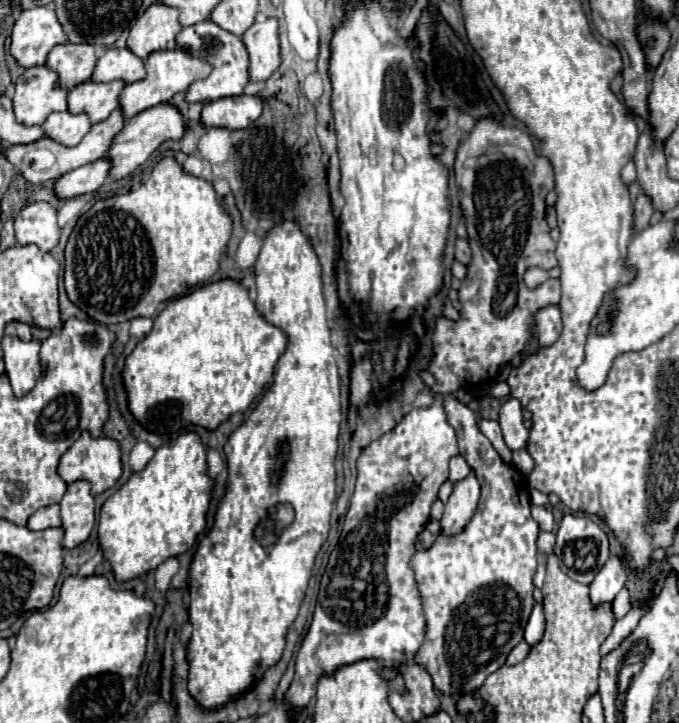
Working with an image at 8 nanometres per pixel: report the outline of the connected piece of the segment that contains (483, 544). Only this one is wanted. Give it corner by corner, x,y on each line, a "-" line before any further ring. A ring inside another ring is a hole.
444,396
444,410
450,426
456,430
460,456
478,476
482,496
476,514
458,536
452,538
438,534
436,542
428,550
416,552
412,556
412,568
420,584
422,606
426,614
426,638
414,660
430,672
434,686
442,694
454,698
462,692
478,690
484,680
506,662
510,650
518,642
522,642
524,626
534,606
532,576
536,572
536,542
540,536
540,526
530,516
530,492
526,476
518,472
512,464
504,462
490,444
490,440
480,432
480,412
450,396

